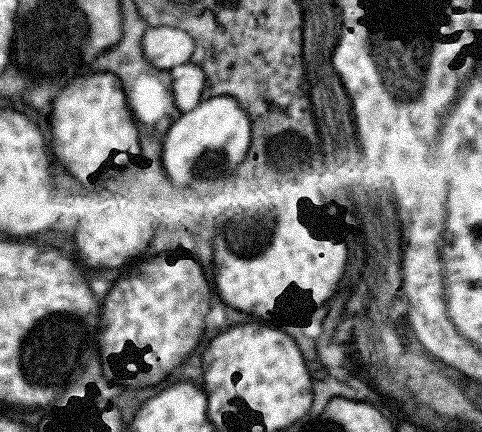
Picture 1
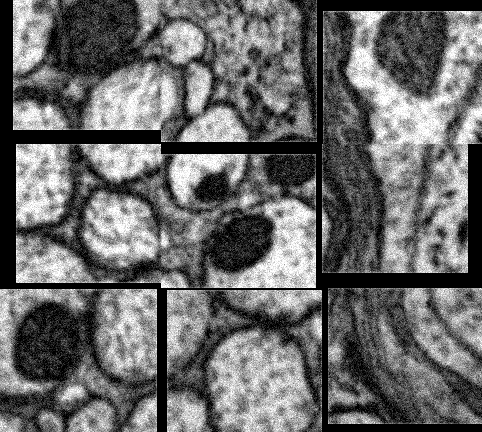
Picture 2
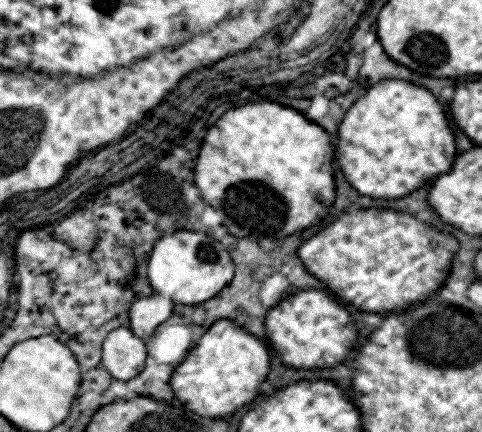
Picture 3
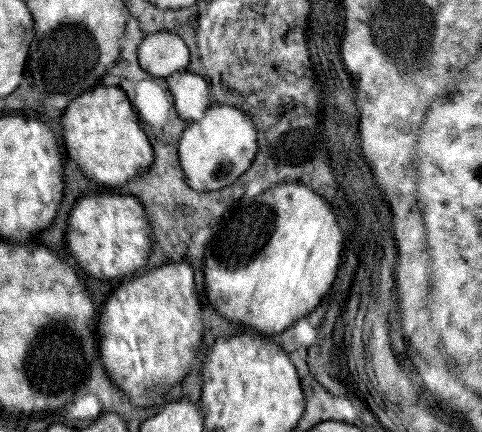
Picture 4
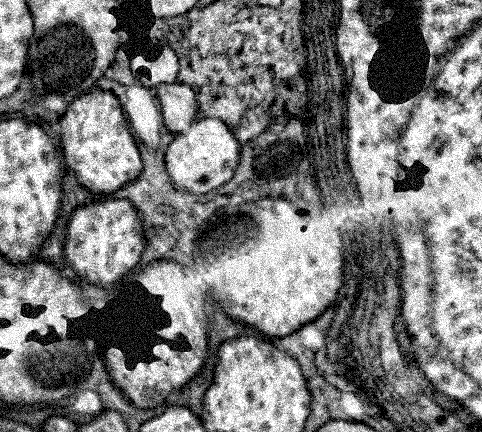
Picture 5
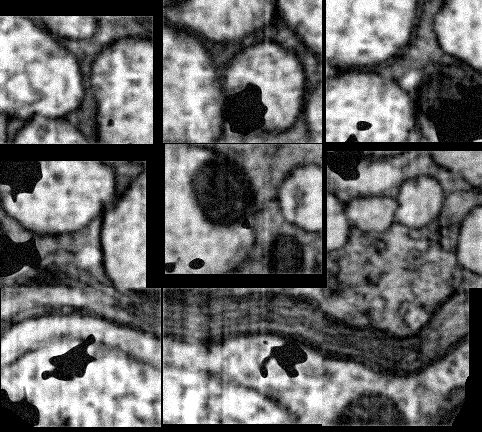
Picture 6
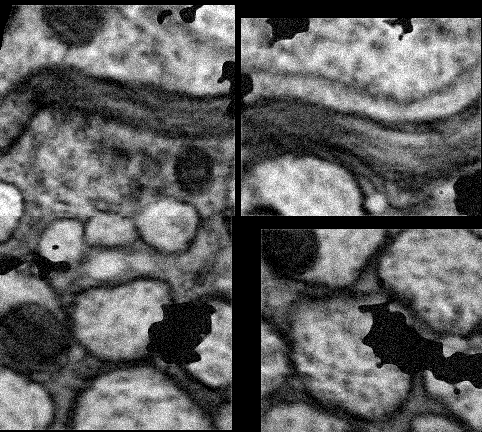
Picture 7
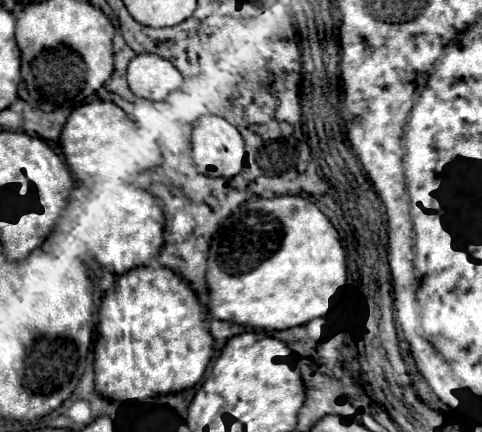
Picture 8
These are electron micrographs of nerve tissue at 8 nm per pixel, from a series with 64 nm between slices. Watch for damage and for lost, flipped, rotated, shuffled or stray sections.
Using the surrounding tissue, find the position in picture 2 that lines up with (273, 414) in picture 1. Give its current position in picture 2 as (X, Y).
(277, 425)

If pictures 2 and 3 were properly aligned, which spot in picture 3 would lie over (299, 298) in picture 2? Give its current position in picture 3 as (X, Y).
(302, 138)

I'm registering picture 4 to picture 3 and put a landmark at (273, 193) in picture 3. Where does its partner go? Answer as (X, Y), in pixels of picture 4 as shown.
(247, 255)

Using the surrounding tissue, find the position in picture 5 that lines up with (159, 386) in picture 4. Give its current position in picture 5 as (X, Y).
(160, 387)

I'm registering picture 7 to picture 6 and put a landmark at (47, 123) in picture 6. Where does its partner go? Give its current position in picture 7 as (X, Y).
(452, 328)

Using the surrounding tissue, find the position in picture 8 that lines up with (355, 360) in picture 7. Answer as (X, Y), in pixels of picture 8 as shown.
(143, 337)

